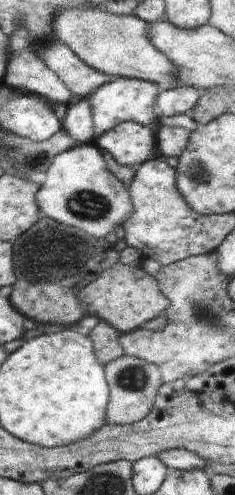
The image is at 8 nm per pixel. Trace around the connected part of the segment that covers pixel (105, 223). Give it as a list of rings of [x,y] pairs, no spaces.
[[[82,143],[57,154],[46,171],[47,179],[38,193],[42,214],[59,223],[82,229],[94,238],[106,238],[116,226],[129,219],[133,206],[129,187],[106,164],[104,154],[93,143]]]

